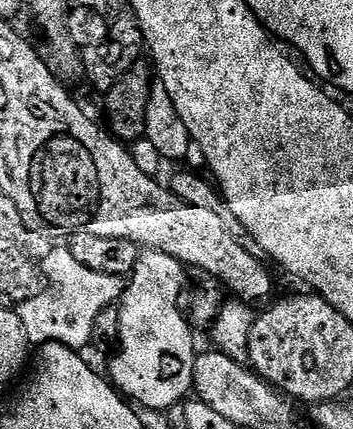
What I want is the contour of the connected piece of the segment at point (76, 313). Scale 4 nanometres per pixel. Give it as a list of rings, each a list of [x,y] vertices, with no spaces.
[[[63,248],[60,254],[53,255],[47,266],[45,262],[45,282],[49,293],[38,307],[40,310],[31,319],[26,319],[28,335],[34,341],[36,338],[39,344],[67,346],[76,352],[83,352],[95,338],[95,329],[99,326],[99,317],[102,316],[103,310],[109,309],[121,298],[120,283],[99,272],[89,272],[85,264],[77,264],[77,260],[67,248]]]

